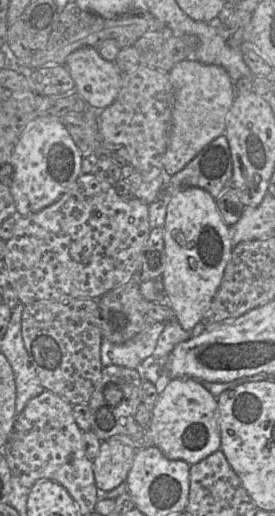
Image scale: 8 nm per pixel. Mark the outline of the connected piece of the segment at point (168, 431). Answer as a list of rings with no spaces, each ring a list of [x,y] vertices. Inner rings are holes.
[[[170,378],[152,409],[150,426],[155,435],[155,446],[168,459],[193,465],[220,450],[217,399],[194,378]]]

